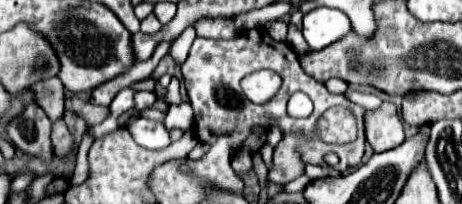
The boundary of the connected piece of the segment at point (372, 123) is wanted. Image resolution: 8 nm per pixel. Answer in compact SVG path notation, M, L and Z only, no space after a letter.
M385 102L375 112L367 112L367 142L375 152L391 150L403 140L403 124L397 116L397 106L393 102Z

